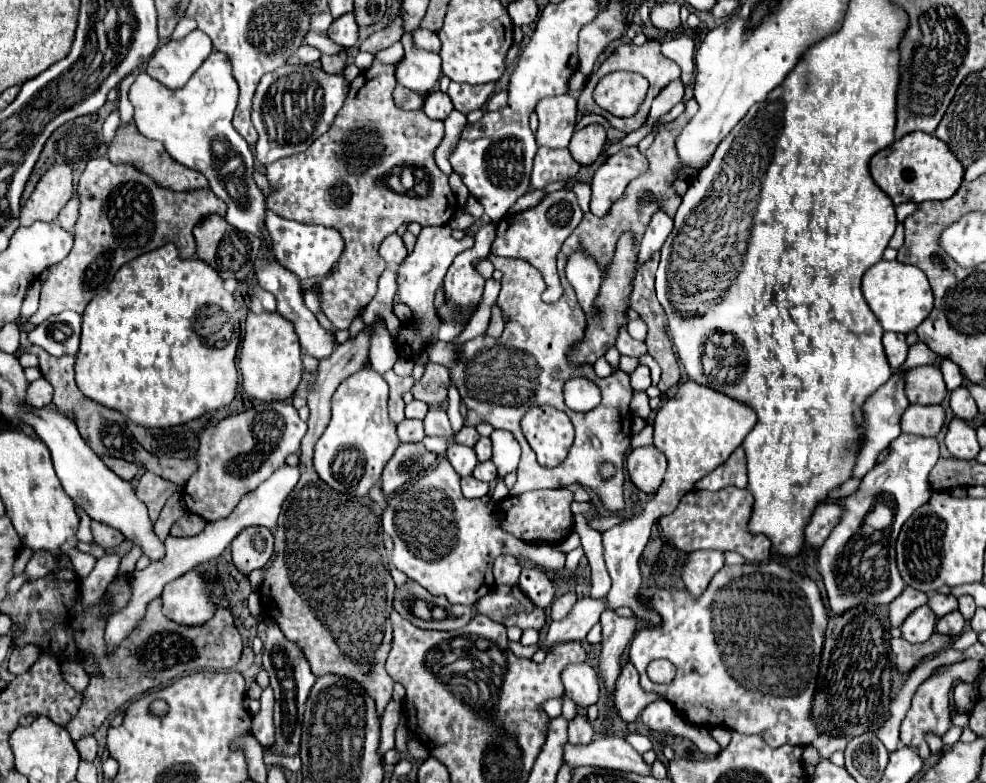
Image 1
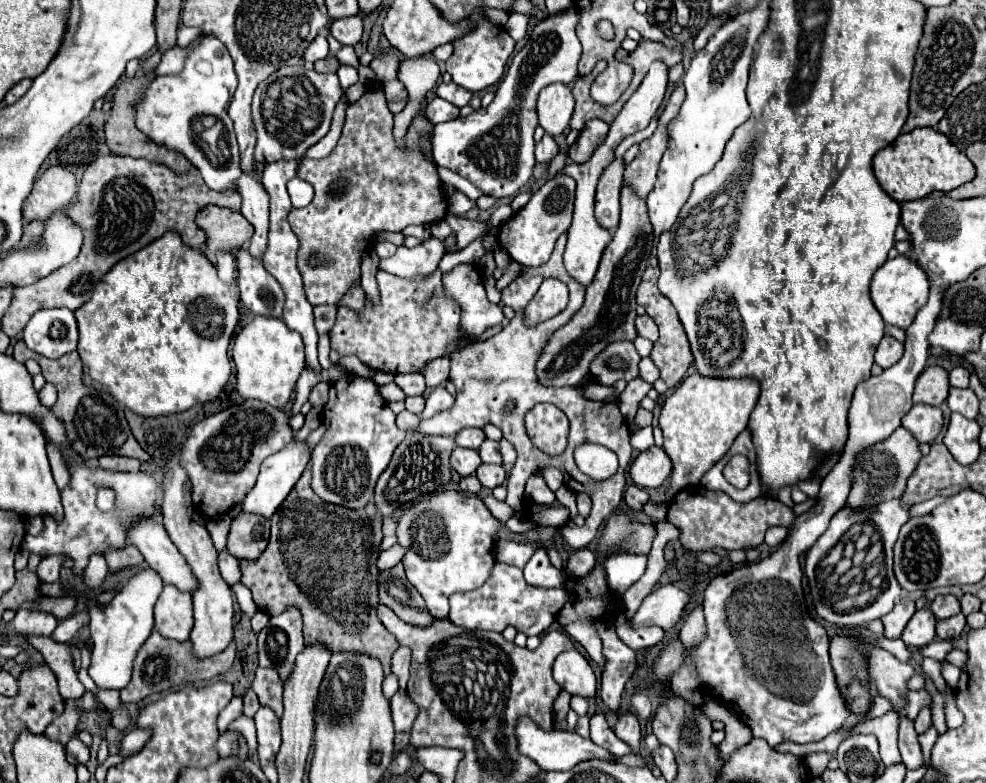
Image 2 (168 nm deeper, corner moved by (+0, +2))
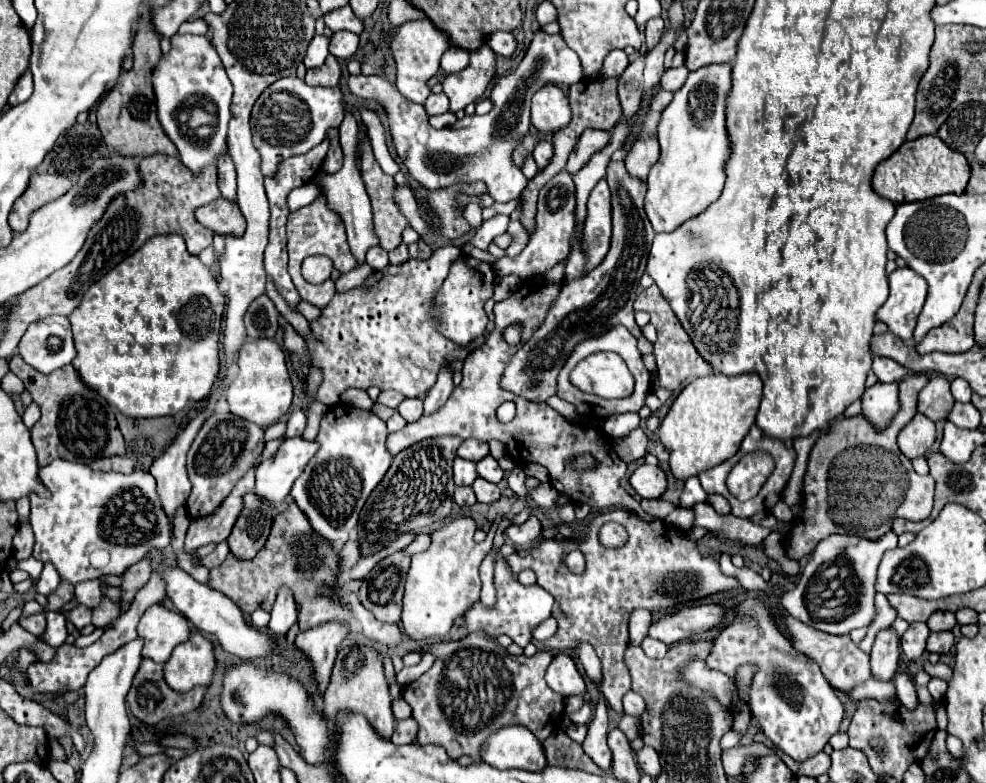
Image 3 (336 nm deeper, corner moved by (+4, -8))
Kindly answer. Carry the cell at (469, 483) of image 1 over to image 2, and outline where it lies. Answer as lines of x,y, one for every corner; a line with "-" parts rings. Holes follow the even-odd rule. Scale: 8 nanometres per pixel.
465,476
465,478
461,478
459,486
461,486
461,490
463,490
465,494
477,494
477,492
481,490
481,484
479,484
479,480
477,480
475,476

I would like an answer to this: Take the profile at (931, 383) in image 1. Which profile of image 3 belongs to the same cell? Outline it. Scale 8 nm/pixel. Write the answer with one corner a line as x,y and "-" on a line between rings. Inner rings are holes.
933,376
927,386
919,392
919,406
917,410
931,418
933,422
945,420
951,412
951,406
955,404
951,392
949,392
949,380
943,376

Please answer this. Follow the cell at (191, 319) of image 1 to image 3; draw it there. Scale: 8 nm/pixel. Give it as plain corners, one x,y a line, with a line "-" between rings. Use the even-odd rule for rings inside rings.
177,234
155,236
95,282
69,316
77,348
73,366
89,388
99,392
101,398
125,416
173,416
187,404
205,400
219,376
223,312
225,296
219,292
213,272
197,256
187,252
185,240

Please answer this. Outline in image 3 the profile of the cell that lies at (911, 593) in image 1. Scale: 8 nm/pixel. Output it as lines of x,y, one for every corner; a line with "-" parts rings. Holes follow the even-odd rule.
893,626
881,630
871,650
871,672
877,680
891,680
899,662
899,634

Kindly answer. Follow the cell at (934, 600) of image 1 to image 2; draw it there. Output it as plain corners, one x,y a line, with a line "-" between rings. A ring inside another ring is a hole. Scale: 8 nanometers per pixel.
937,596
933,602
931,602
931,612
937,616
937,618
951,618
955,614
961,612
961,606
959,606
959,600
955,596

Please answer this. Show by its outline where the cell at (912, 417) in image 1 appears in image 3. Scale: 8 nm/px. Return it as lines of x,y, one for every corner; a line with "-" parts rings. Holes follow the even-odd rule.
917,412
911,422
899,432
899,448
907,458
925,456
925,452
933,446
935,436
935,424

